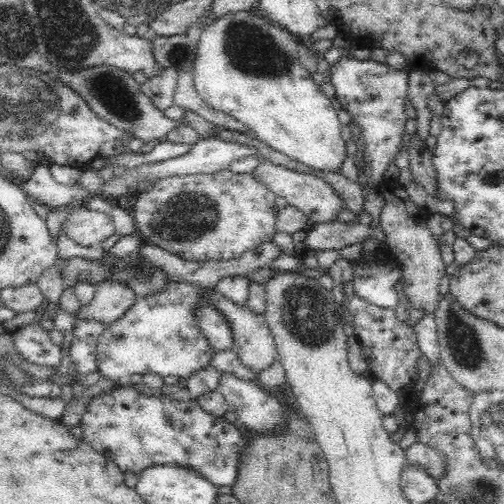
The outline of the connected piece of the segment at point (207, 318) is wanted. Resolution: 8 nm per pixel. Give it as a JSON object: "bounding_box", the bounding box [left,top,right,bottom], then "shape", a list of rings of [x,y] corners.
{"bounding_box":[195,305,233,353],"shape":[[[201,305],[195,309],[195,320],[203,338],[209,342],[211,350],[218,353],[231,349],[233,339],[230,325],[218,310]]]}

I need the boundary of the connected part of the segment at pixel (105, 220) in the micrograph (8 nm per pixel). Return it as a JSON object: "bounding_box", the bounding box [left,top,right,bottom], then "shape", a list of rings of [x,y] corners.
{"bounding_box":[64,203,115,246],"shape":[[[84,203],[69,212],[64,232],[79,246],[99,246],[102,240],[115,234],[114,223],[107,210],[92,210]]]}

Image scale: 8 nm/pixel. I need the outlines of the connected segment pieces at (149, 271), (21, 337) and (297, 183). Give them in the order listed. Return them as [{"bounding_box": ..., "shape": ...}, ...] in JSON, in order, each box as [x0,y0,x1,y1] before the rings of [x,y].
[{"bounding_box":[96,231,173,300],"shape":[[[137,231],[128,235],[122,235],[112,247],[104,250],[101,258],[96,260],[101,266],[109,268],[109,278],[105,279],[105,281],[128,284],[136,300],[144,300],[144,298],[162,294],[164,288],[173,281],[166,276],[164,270],[154,267],[151,262],[144,260],[144,257],[141,255],[141,246],[144,244],[146,244],[145,239]]]},{"bounding_box":[9,323,61,368],"shape":[[[40,323],[24,325],[9,335],[16,345],[16,353],[23,360],[53,368],[59,365],[61,349],[52,343],[49,332],[46,332]]]},{"bounding_box":[250,159,344,224],"shape":[[[264,159],[250,173],[254,175],[254,179],[266,185],[266,189],[274,193],[274,196],[285,198],[290,206],[301,210],[312,224],[320,224],[322,222],[330,222],[340,210],[344,210],[344,203],[336,191],[328,182],[320,177],[302,172],[294,172],[280,165],[275,165],[272,161]]]}]

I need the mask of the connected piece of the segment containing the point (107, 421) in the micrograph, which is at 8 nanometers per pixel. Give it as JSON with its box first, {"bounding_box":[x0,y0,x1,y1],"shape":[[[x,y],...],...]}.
{"bounding_box":[79,380,245,486],"shape":[[[128,380],[118,382],[110,392],[101,392],[90,398],[88,410],[79,421],[82,428],[82,440],[106,459],[114,462],[124,473],[133,472],[138,475],[145,468],[154,465],[174,465],[194,470],[214,485],[232,486],[238,468],[238,452],[242,450],[245,431],[238,424],[205,412],[194,399],[188,402],[171,400],[166,395],[146,395],[135,389]]]}

